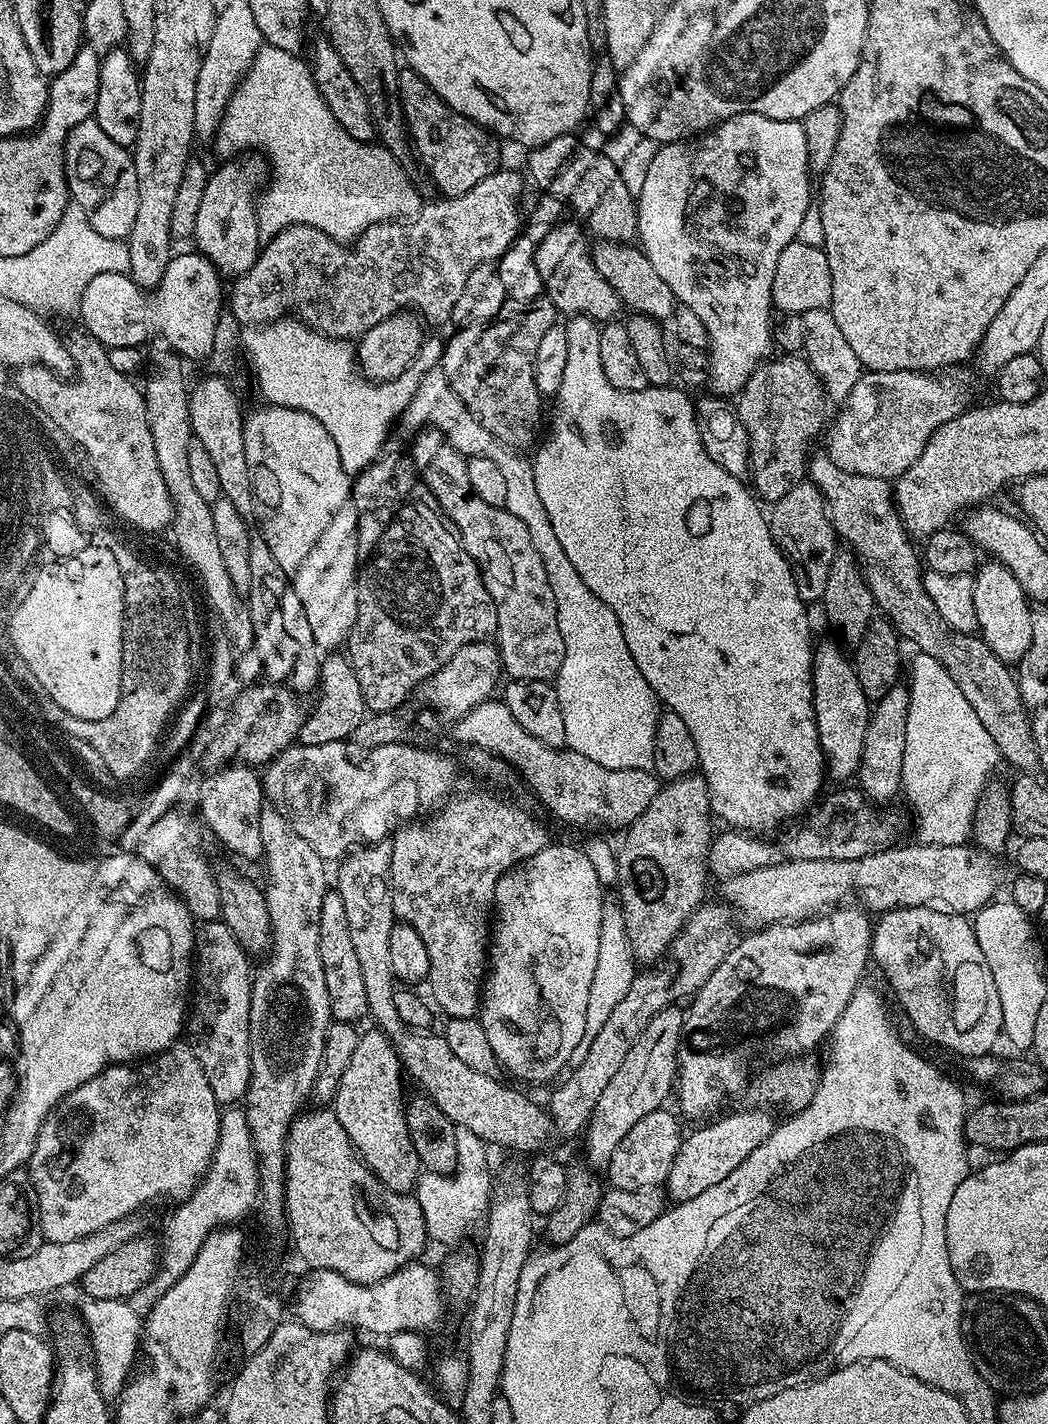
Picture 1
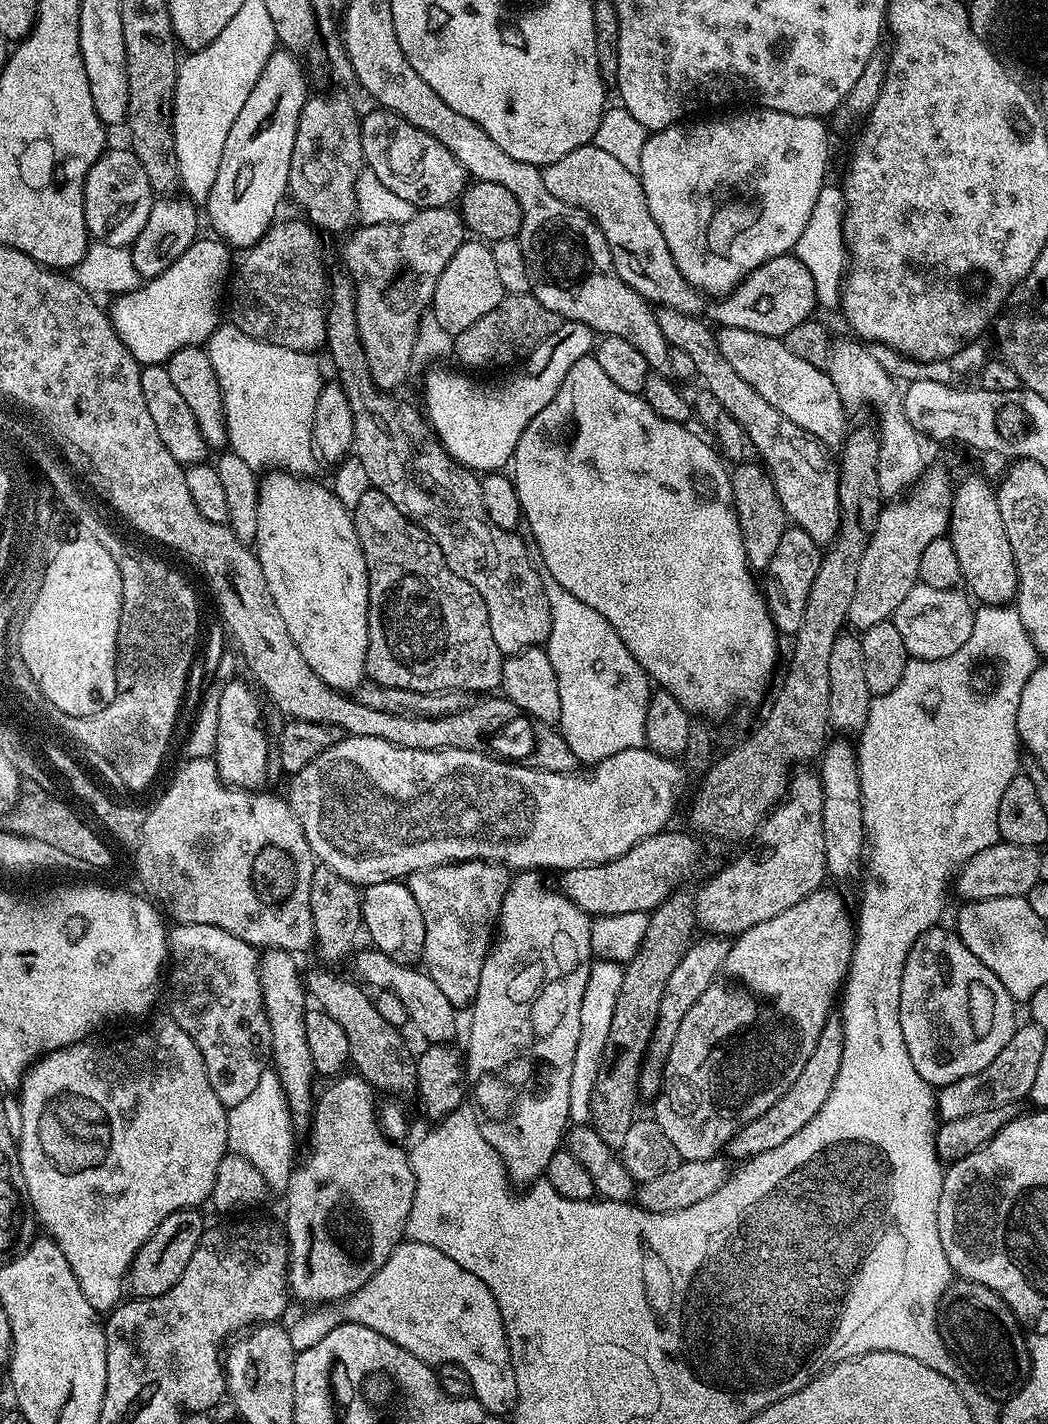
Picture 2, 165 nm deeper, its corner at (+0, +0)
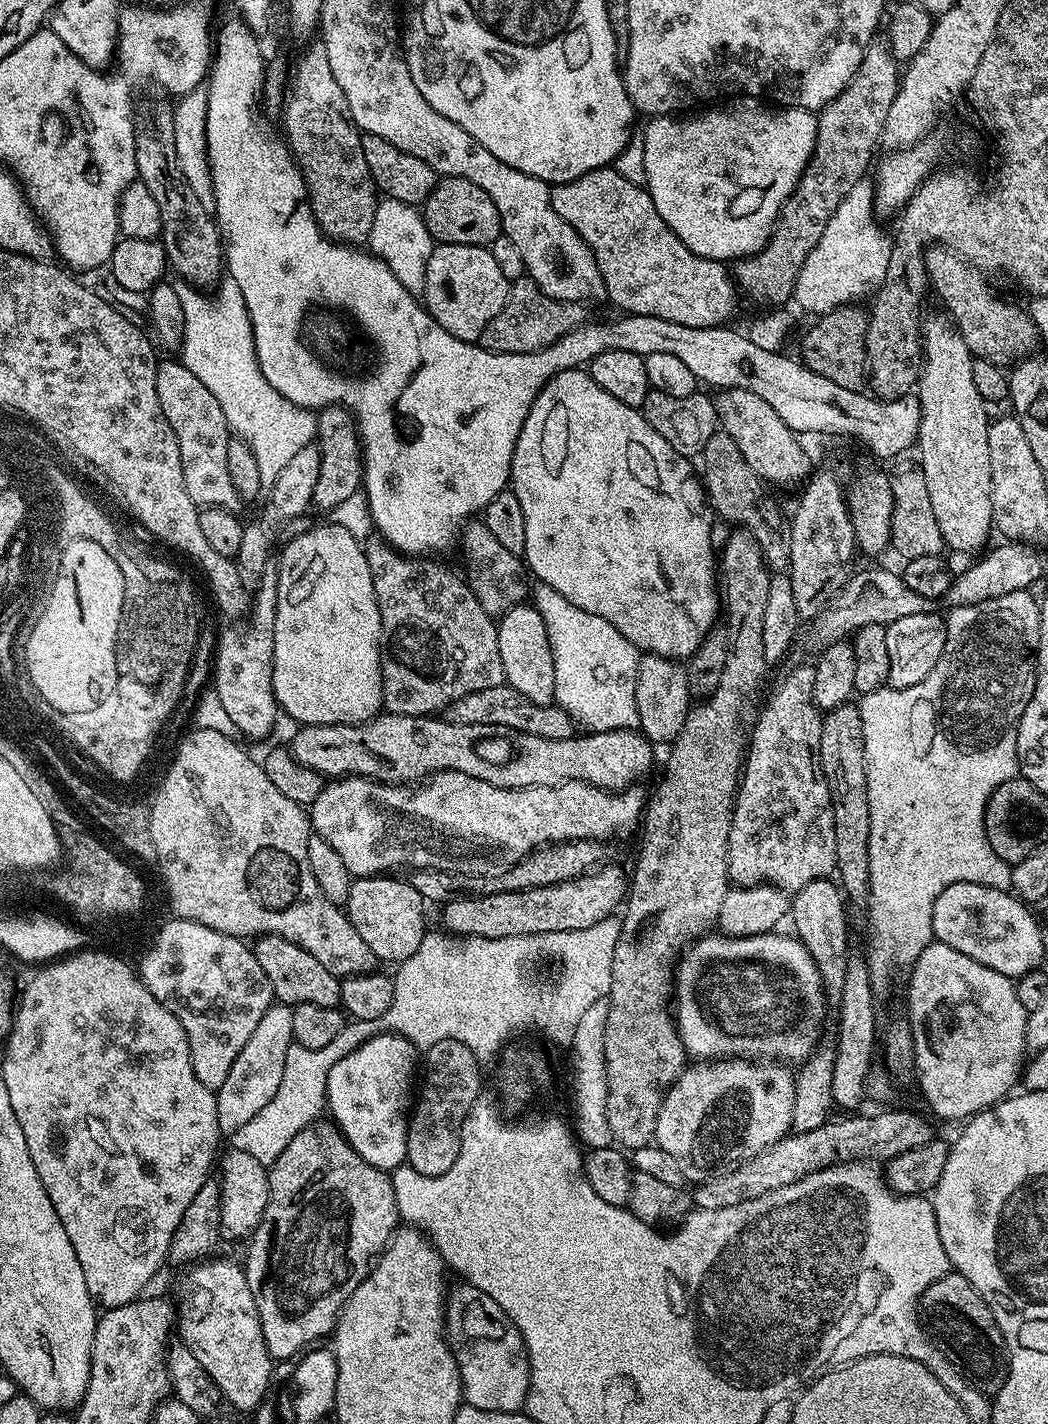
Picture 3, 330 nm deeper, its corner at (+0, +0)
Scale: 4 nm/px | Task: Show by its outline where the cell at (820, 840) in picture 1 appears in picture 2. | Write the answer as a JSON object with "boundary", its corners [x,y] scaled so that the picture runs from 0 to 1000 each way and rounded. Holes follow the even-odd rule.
{"boundary":[[[635,583],[618,587],[613,591],[609,591],[597,600],[590,603],[578,605],[577,607],[564,607],[558,610],[544,610],[533,613],[533,626],[552,636],[562,644],[585,643],[586,642],[601,642],[602,640],[616,640],[621,642],[625,638],[642,626],[650,623],[652,618],[660,615],[660,612],[668,607],[669,591],[663,586],[653,584],[641,584]]]}

